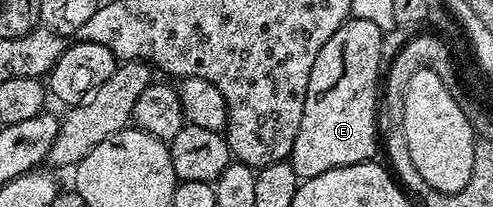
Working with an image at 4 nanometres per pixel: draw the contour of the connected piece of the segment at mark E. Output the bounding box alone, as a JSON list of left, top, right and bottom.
[288,17,383,179]

